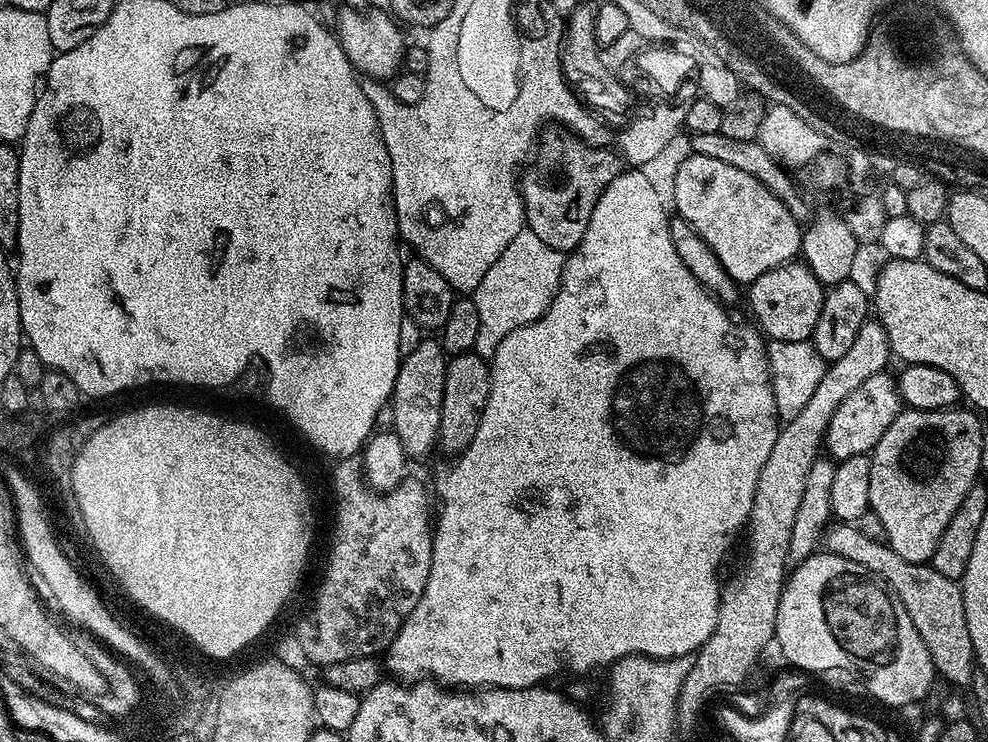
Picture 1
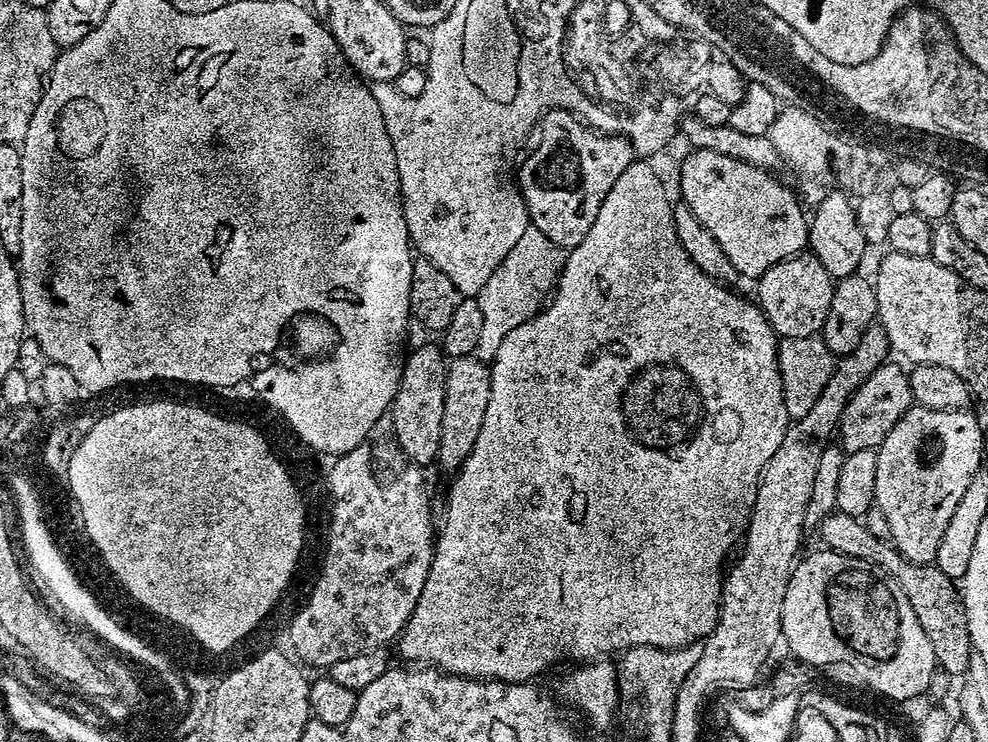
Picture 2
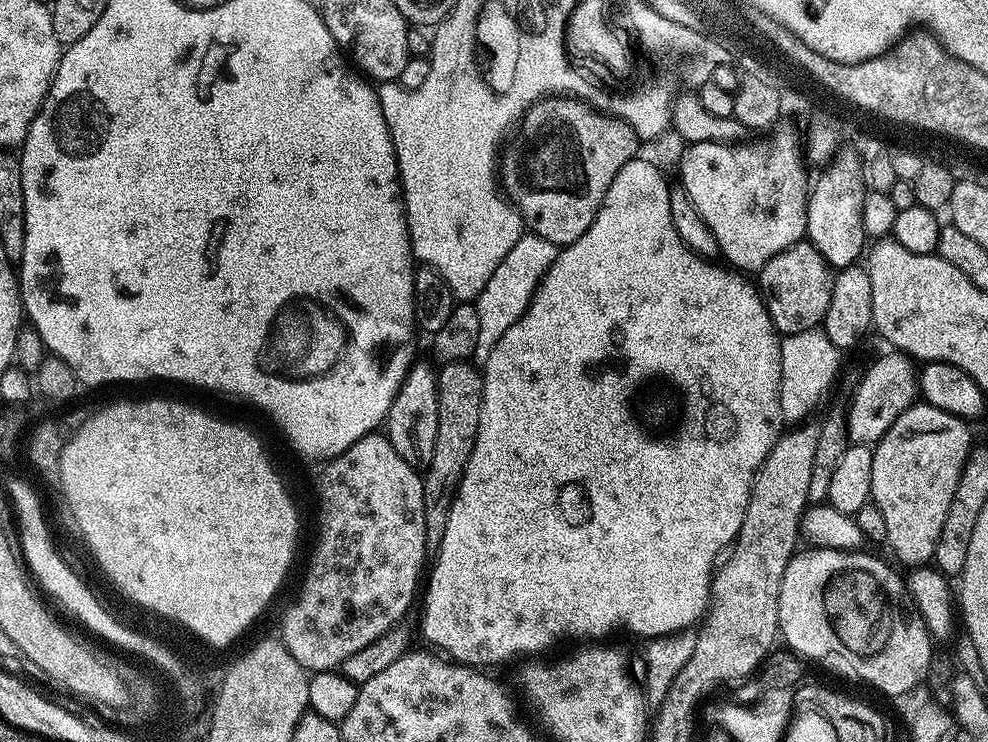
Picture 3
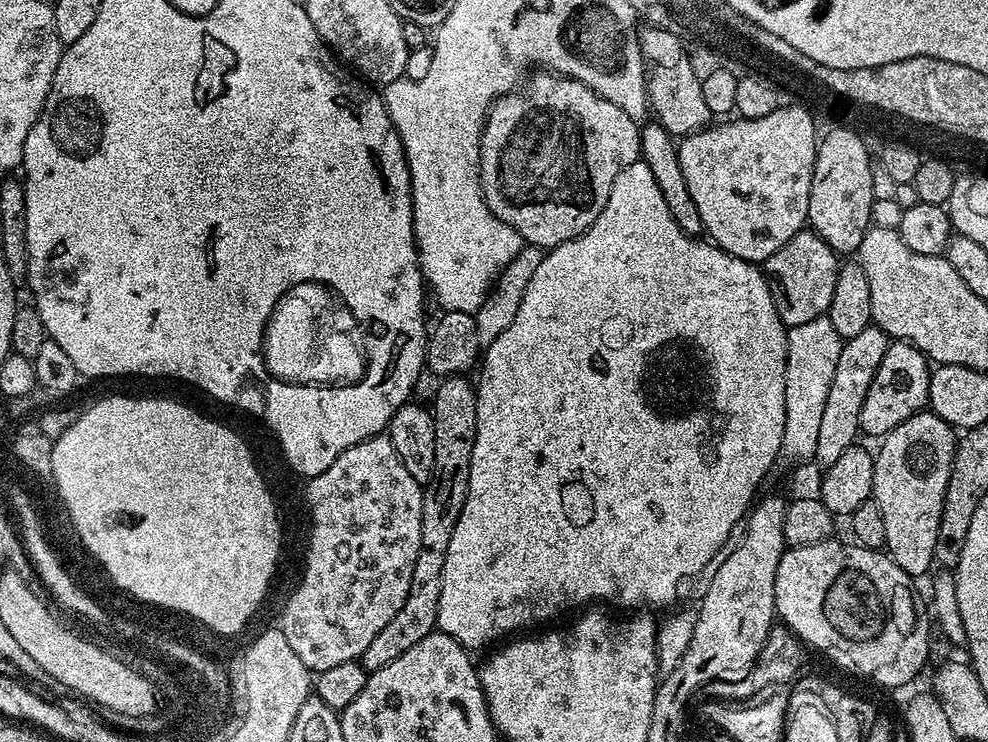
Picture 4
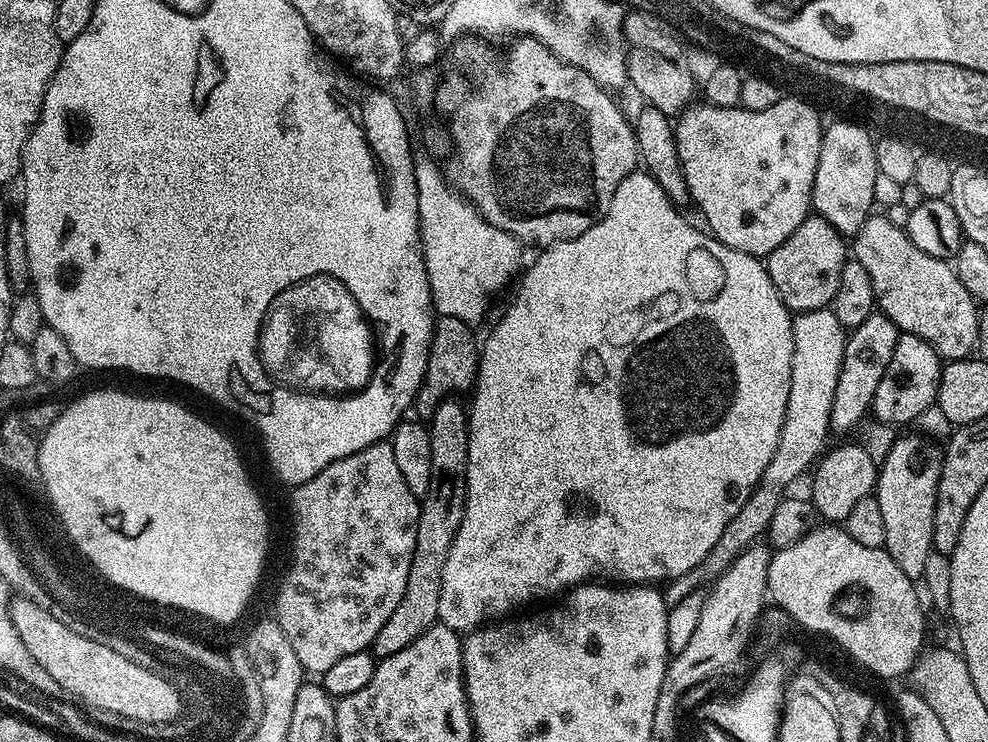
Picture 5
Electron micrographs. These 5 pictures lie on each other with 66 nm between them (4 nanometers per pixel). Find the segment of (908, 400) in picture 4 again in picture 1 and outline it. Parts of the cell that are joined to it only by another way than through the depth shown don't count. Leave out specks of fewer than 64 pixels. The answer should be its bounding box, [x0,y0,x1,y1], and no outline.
[826,371,902,462]

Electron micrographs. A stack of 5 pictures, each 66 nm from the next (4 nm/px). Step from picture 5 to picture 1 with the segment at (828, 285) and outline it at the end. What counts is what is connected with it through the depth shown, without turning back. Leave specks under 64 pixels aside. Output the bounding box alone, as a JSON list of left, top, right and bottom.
[746,262,825,341]

